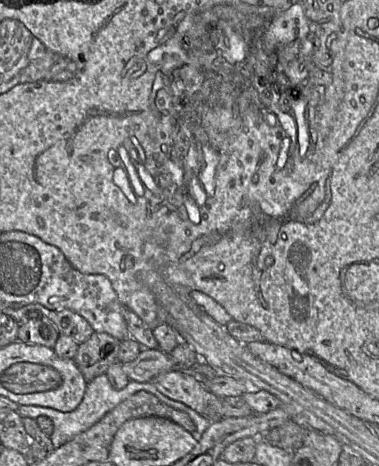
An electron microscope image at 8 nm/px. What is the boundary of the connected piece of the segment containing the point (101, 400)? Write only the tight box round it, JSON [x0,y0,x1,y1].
[17,374,162,449]

